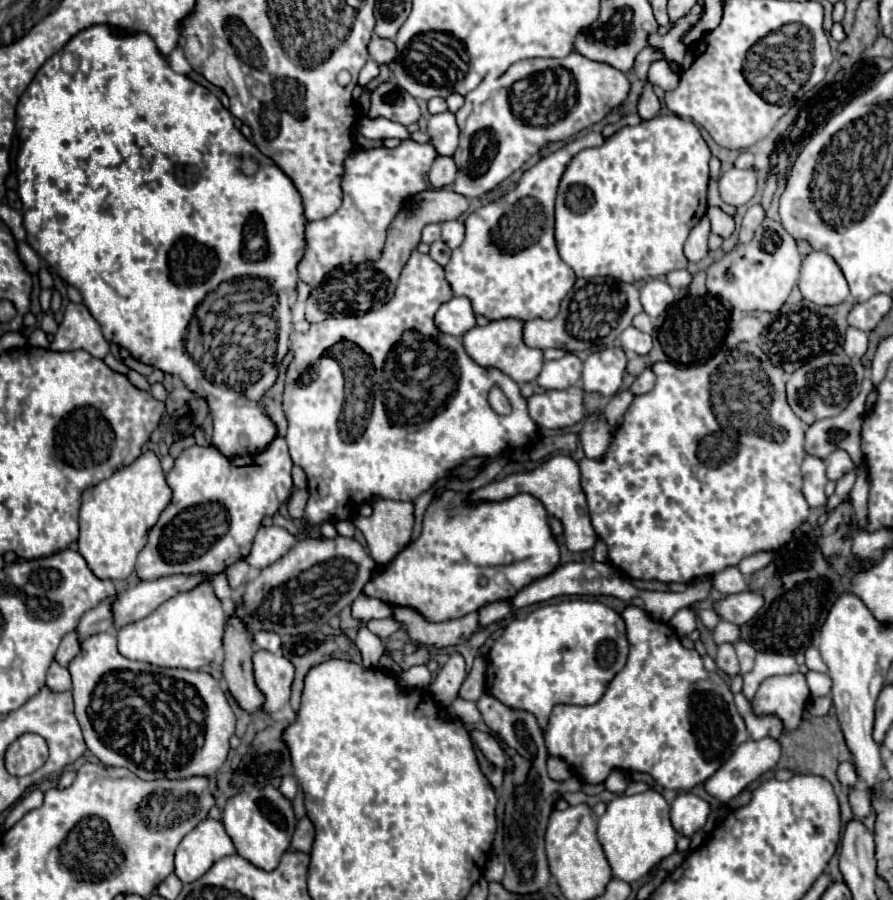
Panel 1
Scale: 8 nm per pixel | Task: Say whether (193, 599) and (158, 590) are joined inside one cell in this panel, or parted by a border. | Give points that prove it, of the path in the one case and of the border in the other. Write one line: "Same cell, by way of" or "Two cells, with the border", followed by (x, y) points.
Two cells, with the border (134, 622), (149, 616), (154, 610), (158, 609), (158, 606), (167, 602), (176, 594), (192, 590), (192, 588), (198, 586), (205, 579), (211, 579)

